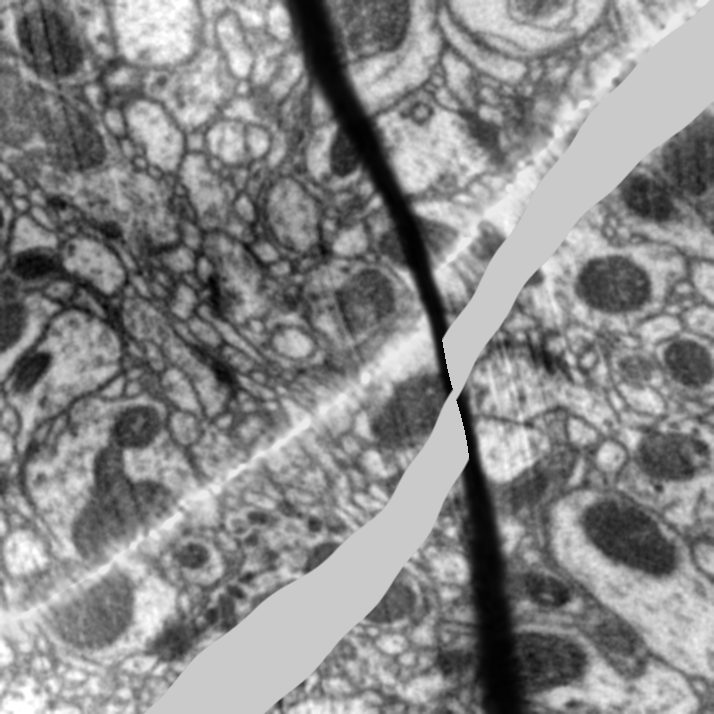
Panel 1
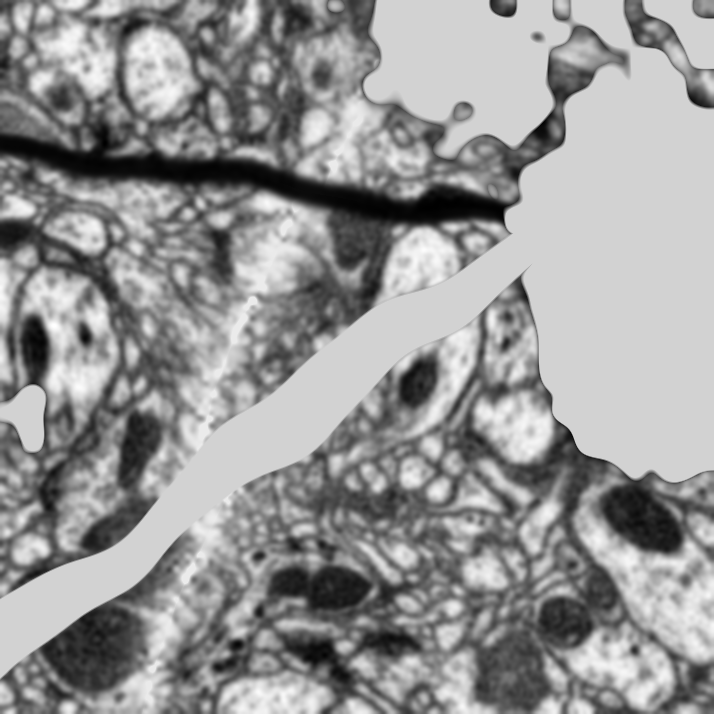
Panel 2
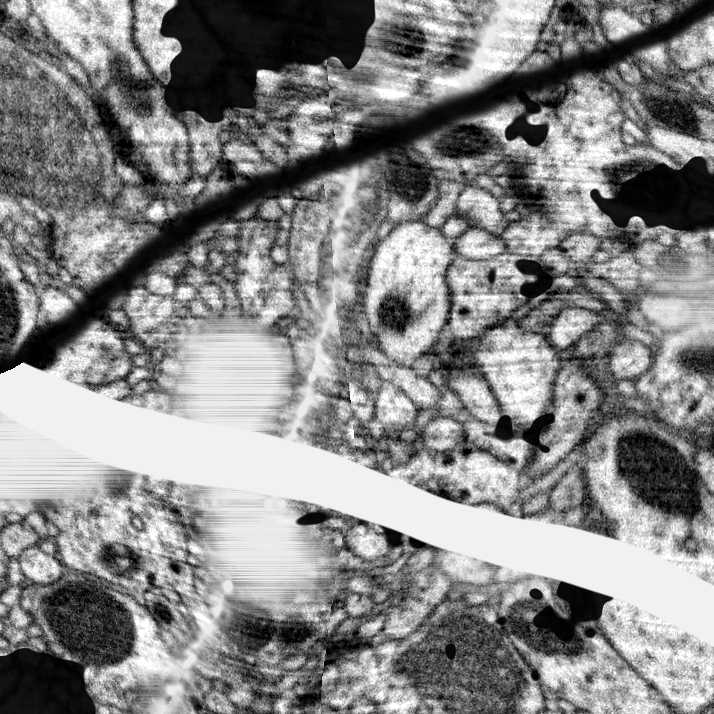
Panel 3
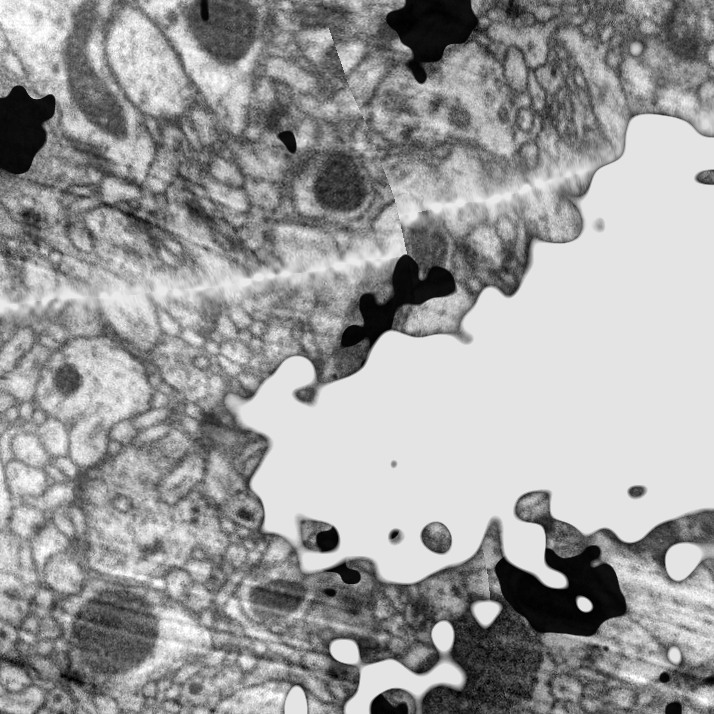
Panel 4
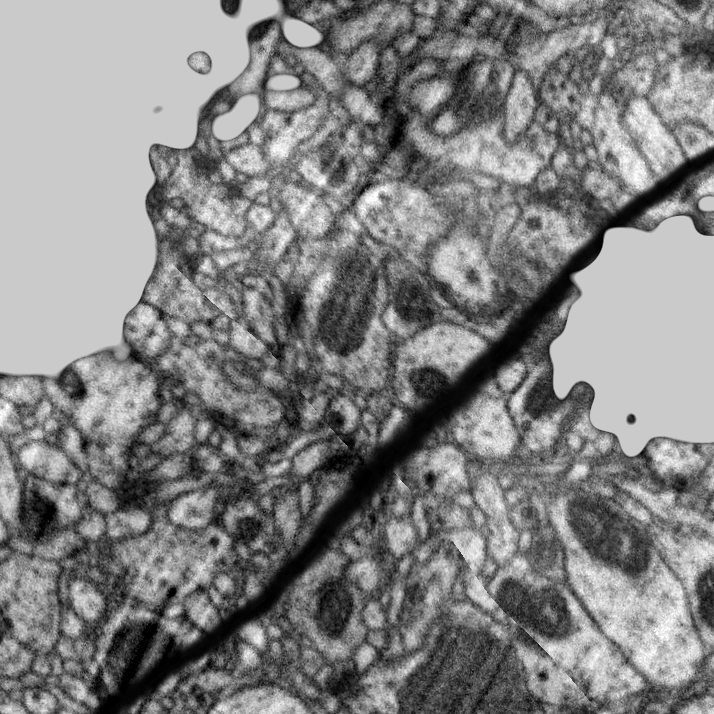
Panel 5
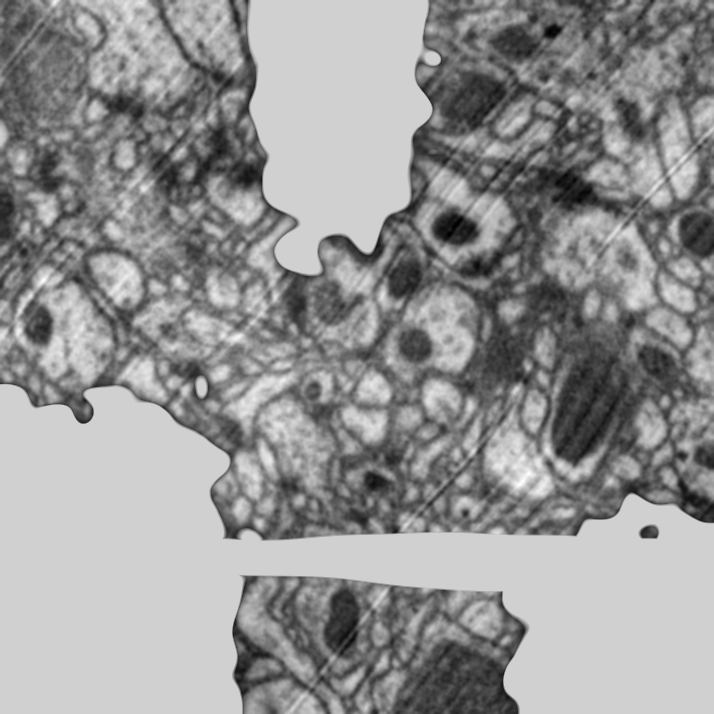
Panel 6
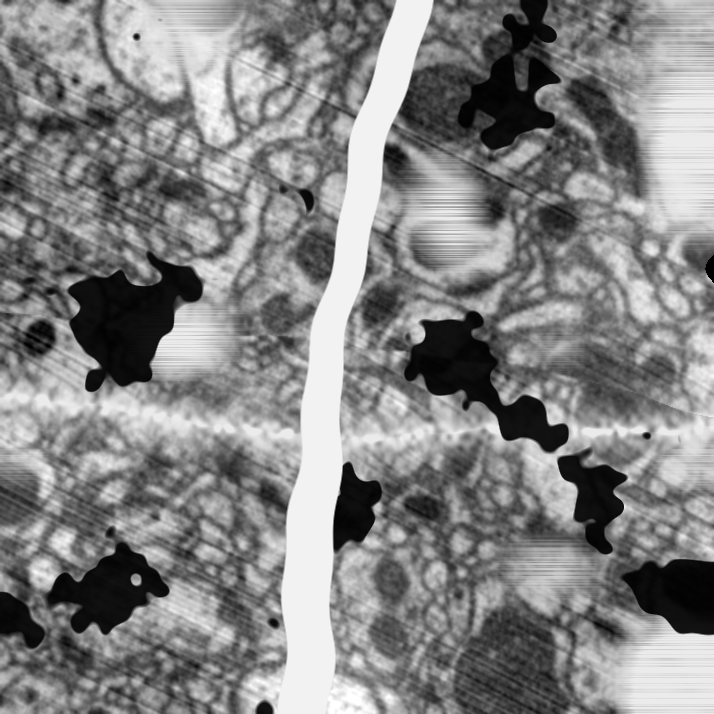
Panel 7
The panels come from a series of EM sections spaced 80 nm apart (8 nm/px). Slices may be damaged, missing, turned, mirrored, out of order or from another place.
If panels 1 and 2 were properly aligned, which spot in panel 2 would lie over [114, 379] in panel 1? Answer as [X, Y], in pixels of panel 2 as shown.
[120, 372]

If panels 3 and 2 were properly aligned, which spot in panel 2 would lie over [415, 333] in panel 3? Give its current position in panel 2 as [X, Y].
[441, 394]

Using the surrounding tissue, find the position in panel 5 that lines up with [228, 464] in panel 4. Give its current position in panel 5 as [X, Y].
[253, 482]

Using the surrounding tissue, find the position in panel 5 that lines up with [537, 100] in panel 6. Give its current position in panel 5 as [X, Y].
[534, 108]

